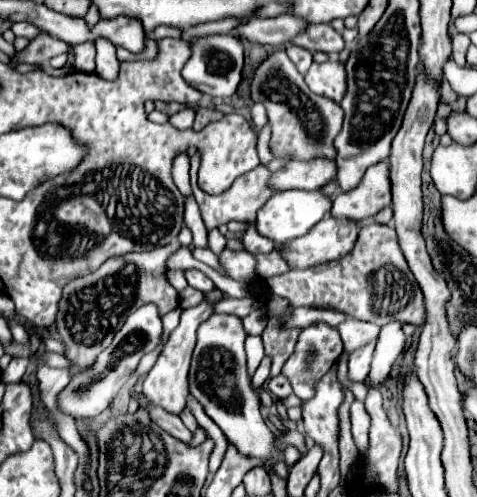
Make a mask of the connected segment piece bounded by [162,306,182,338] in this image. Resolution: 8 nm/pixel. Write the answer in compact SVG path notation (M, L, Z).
M178 306L178 308L170 310L166 316L162 316L162 322L164 322L164 334L166 334L166 338L168 338L168 336L170 336L170 332L172 332L172 330L178 326L180 314L182 314L182 308Z

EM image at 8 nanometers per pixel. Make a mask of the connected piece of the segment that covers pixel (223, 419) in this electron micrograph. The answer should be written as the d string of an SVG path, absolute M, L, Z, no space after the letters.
M214 314L198 328L198 344L192 354L190 366L190 394L204 406L206 414L220 426L226 438L242 452L260 458L268 458L266 466L274 464L282 456L274 450L274 434L260 416L260 400L250 386L246 374L244 340L246 332L242 320L228 314Z

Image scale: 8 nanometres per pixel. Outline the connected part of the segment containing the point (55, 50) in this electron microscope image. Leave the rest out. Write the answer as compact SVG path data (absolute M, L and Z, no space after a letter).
M40 32L36 38L30 40L30 44L16 54L16 62L20 64L42 64L42 62L48 62L50 58L58 56L58 54L64 54L68 50L68 44L46 34L46 32Z

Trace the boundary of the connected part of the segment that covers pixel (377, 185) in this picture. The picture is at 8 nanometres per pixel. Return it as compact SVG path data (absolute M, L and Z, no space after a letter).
M380 162L376 166L370 166L354 190L340 192L334 198L330 214L334 218L346 218L360 224L368 218L374 218L384 206L390 206L390 200L388 164Z

